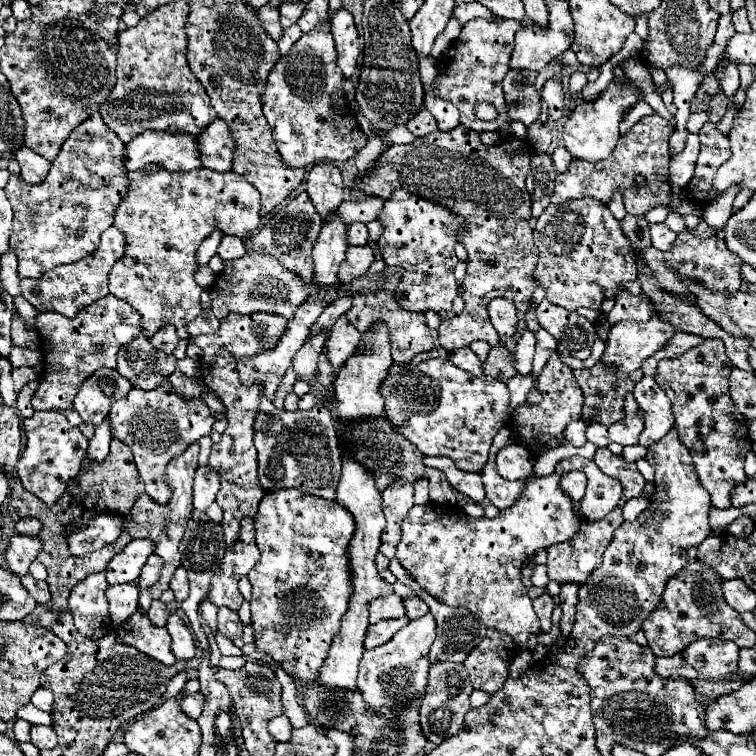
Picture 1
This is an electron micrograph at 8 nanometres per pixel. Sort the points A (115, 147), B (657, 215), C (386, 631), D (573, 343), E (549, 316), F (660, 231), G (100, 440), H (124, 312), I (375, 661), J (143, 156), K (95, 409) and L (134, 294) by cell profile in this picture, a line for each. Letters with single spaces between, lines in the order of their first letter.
A
B
C
D E
F
G
H
I
J
K
L

